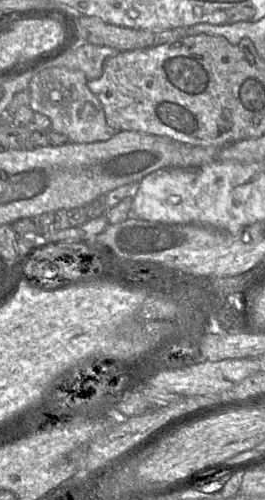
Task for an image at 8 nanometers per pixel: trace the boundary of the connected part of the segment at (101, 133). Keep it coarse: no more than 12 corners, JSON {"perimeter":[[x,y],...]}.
{"perimeter":[[80,70],[29,82],[29,108],[69,143],[115,135]]}

